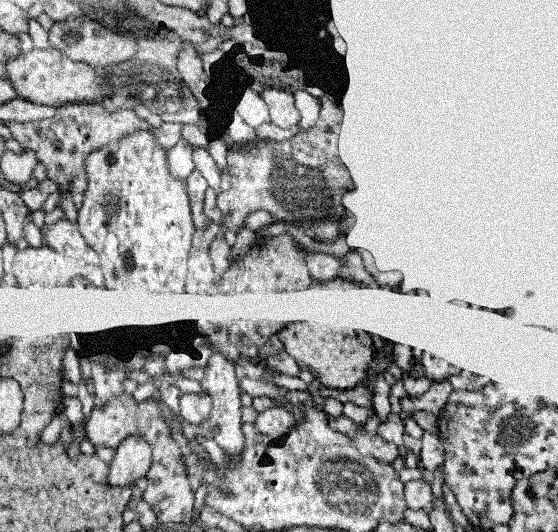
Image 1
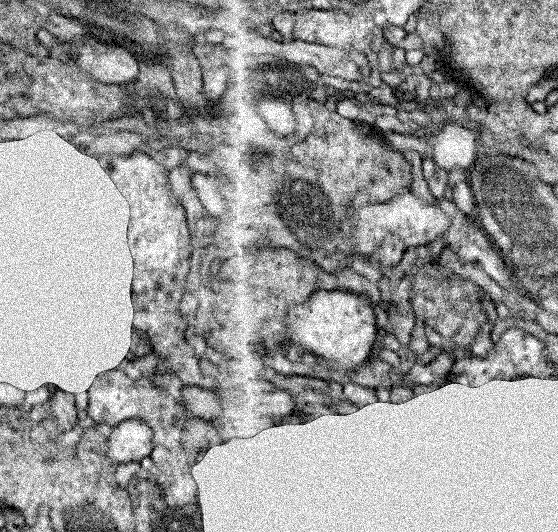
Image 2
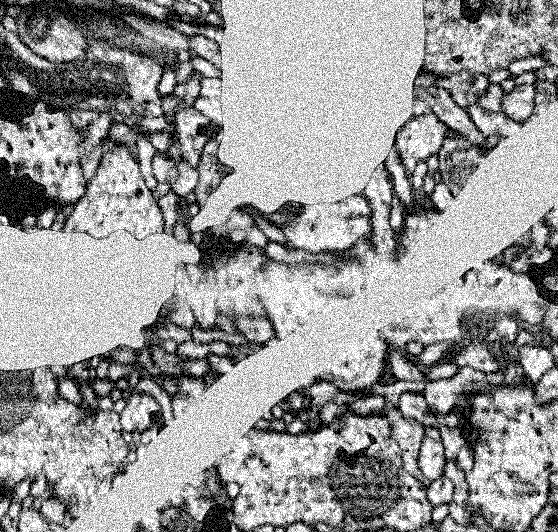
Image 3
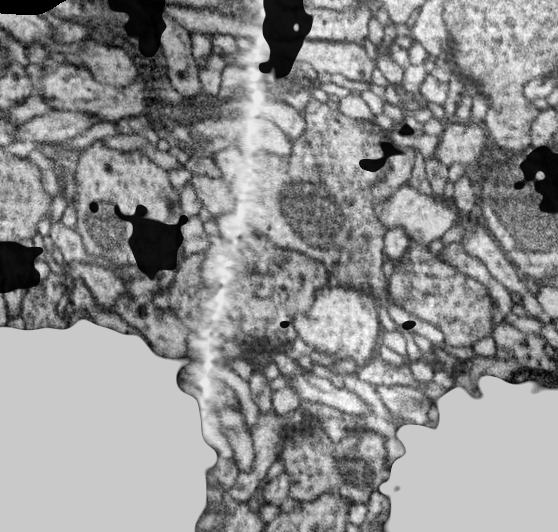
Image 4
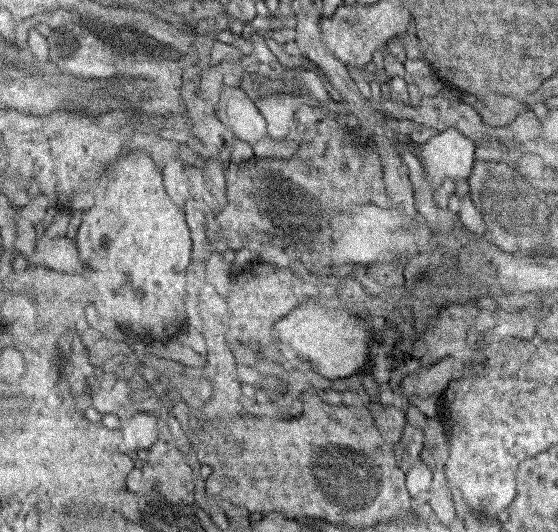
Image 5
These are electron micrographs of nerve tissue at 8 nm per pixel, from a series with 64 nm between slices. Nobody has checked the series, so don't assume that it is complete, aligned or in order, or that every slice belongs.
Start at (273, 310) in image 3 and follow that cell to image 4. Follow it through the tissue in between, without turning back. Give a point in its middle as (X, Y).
(344, 321)

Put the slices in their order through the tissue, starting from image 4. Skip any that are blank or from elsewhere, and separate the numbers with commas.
4, 2, 1, 5, 3

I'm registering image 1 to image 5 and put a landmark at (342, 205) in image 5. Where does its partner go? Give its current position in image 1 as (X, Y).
(345, 181)

